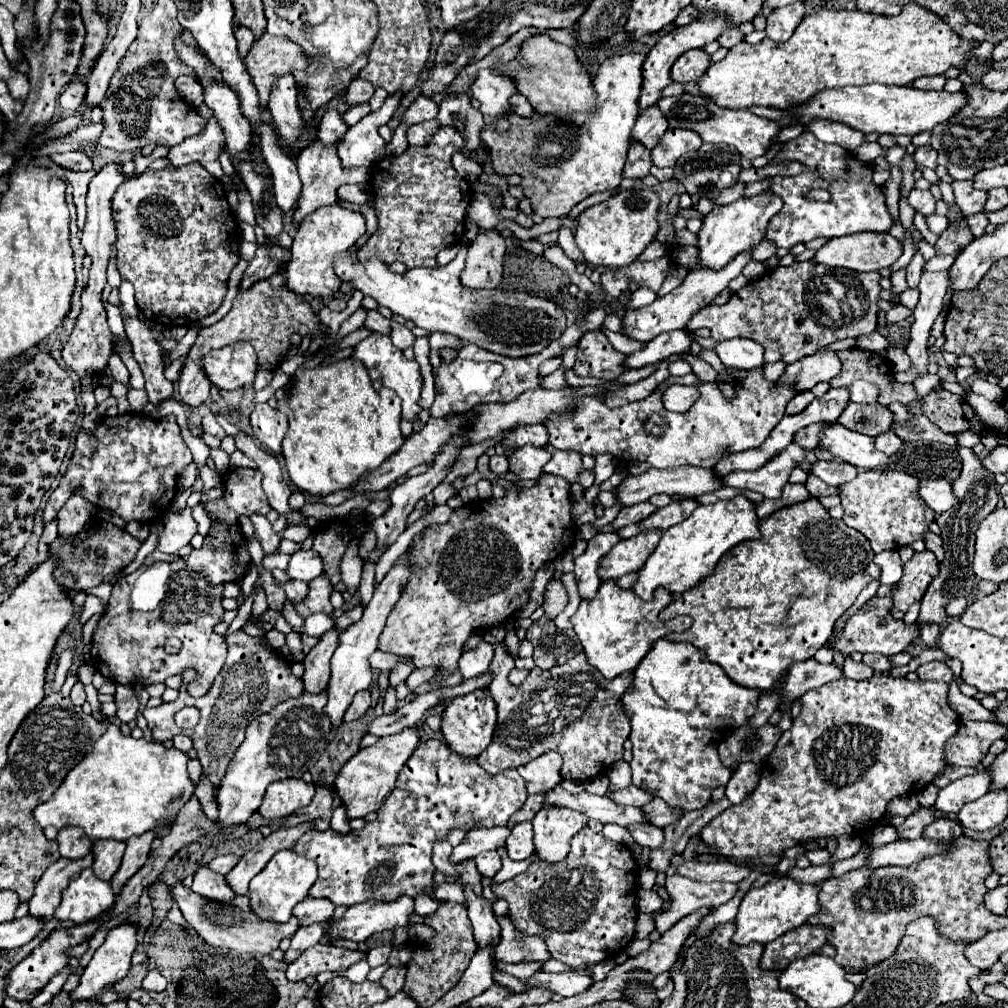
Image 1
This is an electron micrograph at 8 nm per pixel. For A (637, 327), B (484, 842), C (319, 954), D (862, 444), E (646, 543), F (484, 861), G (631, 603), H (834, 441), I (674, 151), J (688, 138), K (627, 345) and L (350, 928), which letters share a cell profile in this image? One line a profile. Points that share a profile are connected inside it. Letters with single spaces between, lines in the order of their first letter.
A
B
C
D H
E
F
G
I J
K
L

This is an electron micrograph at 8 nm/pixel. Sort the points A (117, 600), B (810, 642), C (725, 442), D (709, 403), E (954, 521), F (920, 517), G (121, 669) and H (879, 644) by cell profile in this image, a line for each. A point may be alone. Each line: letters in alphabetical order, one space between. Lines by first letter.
A G
B
C D
E
F
H

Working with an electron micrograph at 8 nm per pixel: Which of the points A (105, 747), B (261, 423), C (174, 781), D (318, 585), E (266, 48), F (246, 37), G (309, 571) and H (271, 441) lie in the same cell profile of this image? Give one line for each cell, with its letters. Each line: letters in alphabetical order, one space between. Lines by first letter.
A C
B H
D
E
F
G

